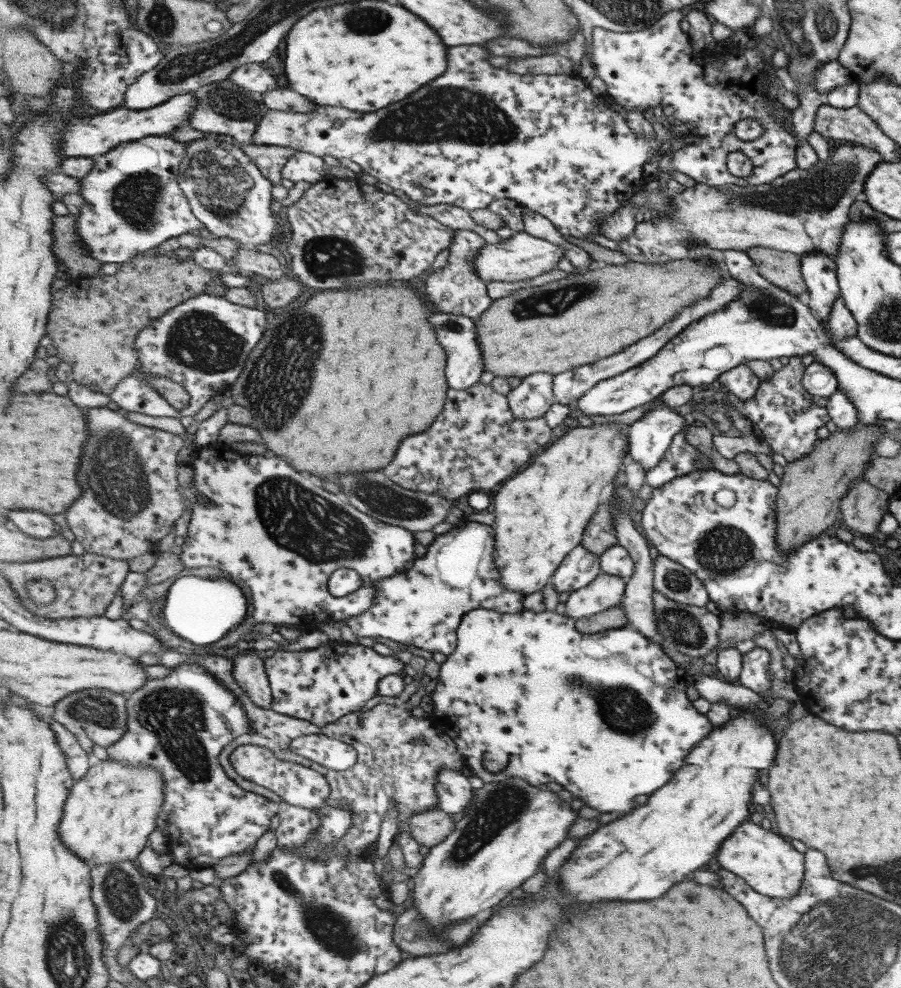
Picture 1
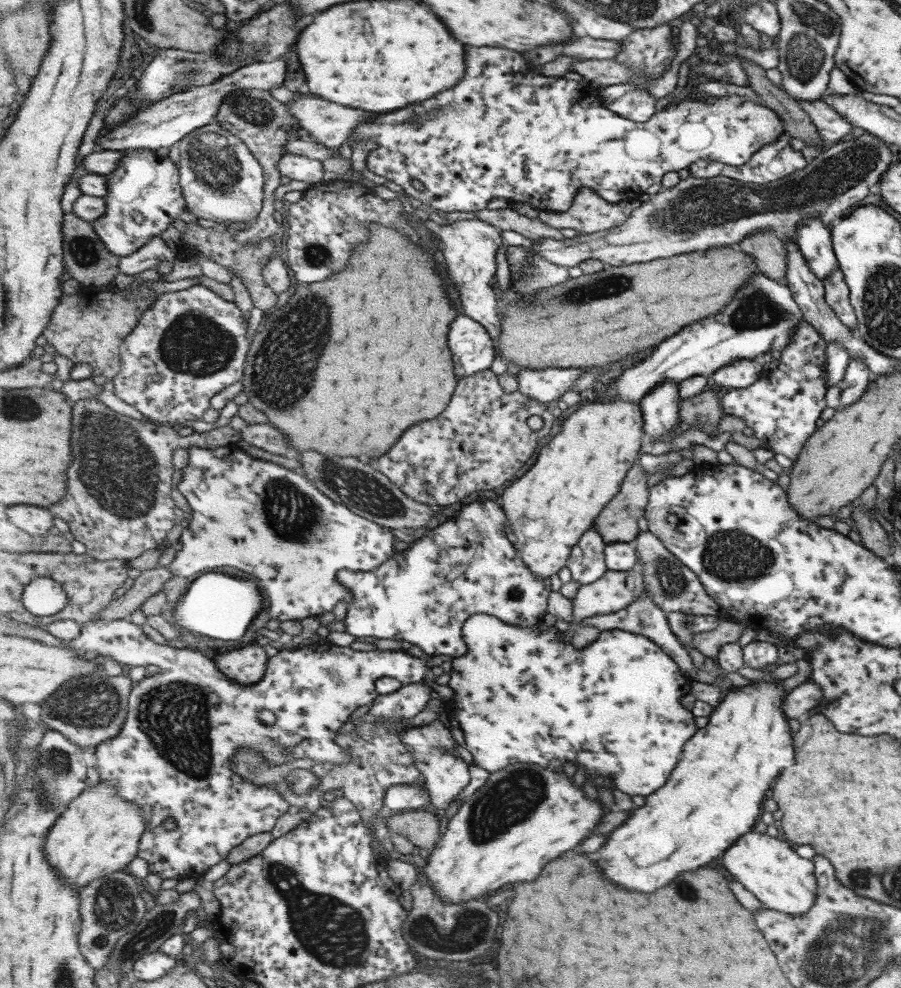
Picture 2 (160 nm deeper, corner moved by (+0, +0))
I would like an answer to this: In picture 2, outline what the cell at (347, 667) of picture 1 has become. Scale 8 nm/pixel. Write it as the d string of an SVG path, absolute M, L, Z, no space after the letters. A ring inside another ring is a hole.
M128 617L113 621L89 621L84 623L79 638L62 641L75 650L109 655L123 665L155 665L161 669L159 674L148 675L135 684L129 698L131 704L125 732L121 732L117 740L111 739L95 748L95 767L100 780L108 780L120 796L145 810L148 827L140 840L139 856L149 863L150 872L156 872L162 879L198 878L211 866L227 859L230 852L250 836L272 832L280 816L289 810L289 802L273 786L256 786L252 780L239 776L233 770L234 756L239 748L254 748L276 764L285 764L297 758L310 758L321 766L351 761L350 752L337 744L334 736L357 708L365 708L365 704L371 705L379 698L377 680L392 677L404 685L421 683L431 670L427 668L429 655L415 657L407 650L399 649L357 651L322 641L301 648L282 649L269 659L267 674L259 684L243 685L220 672L215 660L203 656L201 652L177 650L171 648L169 642L167 645L153 642ZM261 710L273 713L273 724L259 720ZM286 745L291 747L288 754L285 754ZM169 816L176 821L176 827L172 830L162 827Z

